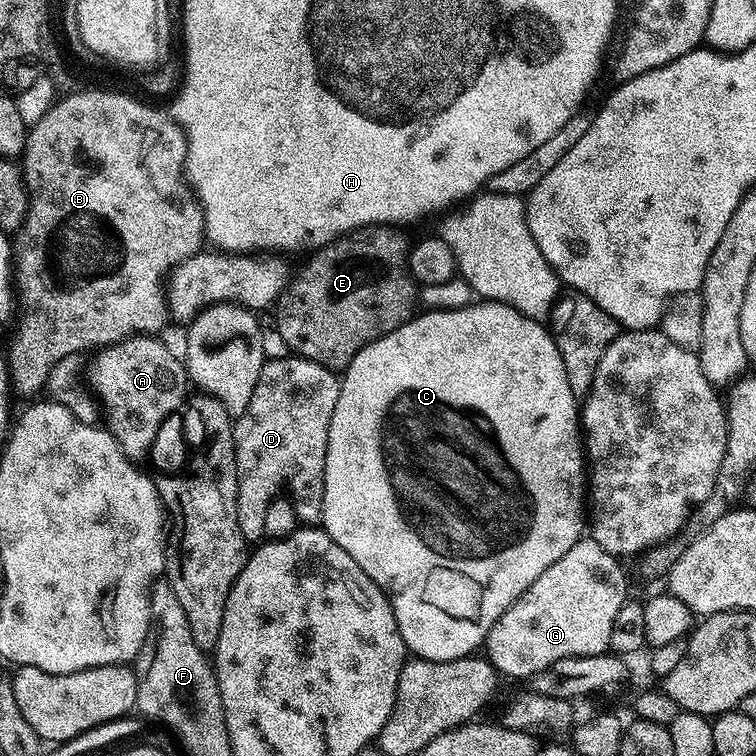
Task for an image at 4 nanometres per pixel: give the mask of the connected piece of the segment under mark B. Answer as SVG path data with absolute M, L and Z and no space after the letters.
M76 92L73 96L57 99L42 122L31 125L24 138L22 153L22 175L24 187L28 189L28 213L19 232L15 233L12 246L12 266L14 269L14 292L24 313L17 315L16 329L8 344L8 378L13 393L36 398L45 391L50 370L62 358L73 354L84 354L87 348L116 344L133 334L160 334L164 323L169 323L166 301L165 277L176 265L190 258L205 247L204 210L186 183L184 162L188 153L188 140L180 125L167 111L159 112L132 96L119 96L116 92Z

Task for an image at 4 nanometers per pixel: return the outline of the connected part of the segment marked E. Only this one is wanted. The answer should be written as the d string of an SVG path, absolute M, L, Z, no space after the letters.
M386 224L357 228L355 232L331 240L309 255L312 257L301 266L297 276L295 273L289 279L274 305L276 328L289 353L305 356L323 368L343 370L358 354L358 350L412 319L418 308L418 285L412 279L408 266L410 240L400 232L403 231L399 227Z

